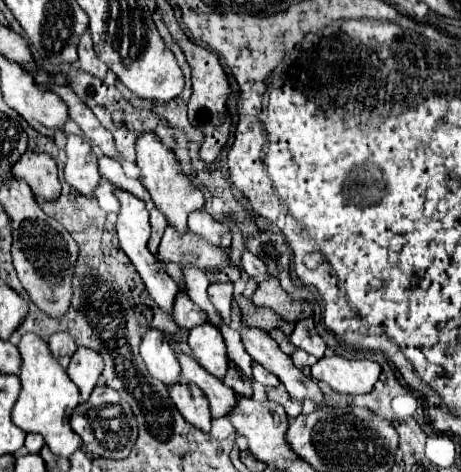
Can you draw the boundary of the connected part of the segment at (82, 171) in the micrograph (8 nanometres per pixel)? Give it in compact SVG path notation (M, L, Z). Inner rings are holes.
M66 135L66 165L64 165L64 179L70 187L74 187L84 197L92 197L94 187L100 183L96 153L86 137L80 135Z

